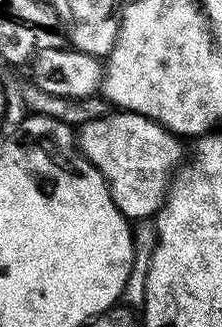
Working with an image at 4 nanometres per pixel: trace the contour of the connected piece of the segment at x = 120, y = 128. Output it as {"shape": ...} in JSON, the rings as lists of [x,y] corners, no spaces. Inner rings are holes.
{"shape":[[[113,111],[110,117],[105,116],[99,115],[76,130],[76,148],[79,150],[80,156],[84,157],[94,169],[97,169],[101,178],[105,180],[105,186],[109,189],[114,207],[126,221],[136,223],[152,218],[165,201],[165,195],[169,192],[169,182],[172,181],[173,174],[182,164],[182,138],[178,137],[176,133],[162,128],[161,125],[155,124],[154,121],[139,116],[138,113]]]}

